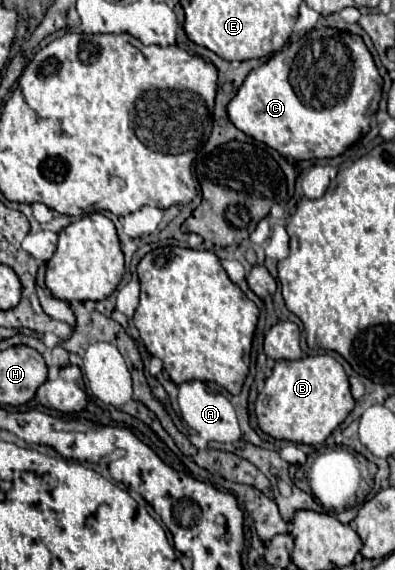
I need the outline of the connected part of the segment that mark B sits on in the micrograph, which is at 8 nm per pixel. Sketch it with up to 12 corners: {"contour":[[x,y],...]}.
{"contour":[[331,355],[277,361],[259,429],[317,445],[353,409]]}

